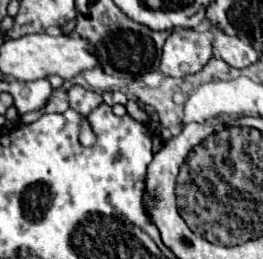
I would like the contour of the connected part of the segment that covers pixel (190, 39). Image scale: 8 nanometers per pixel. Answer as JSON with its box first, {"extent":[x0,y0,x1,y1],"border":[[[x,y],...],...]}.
{"extent":[161,30,211,78],"border":[[[173,30],[163,46],[161,72],[165,76],[183,78],[199,72],[211,58],[211,40],[197,30]]]}

